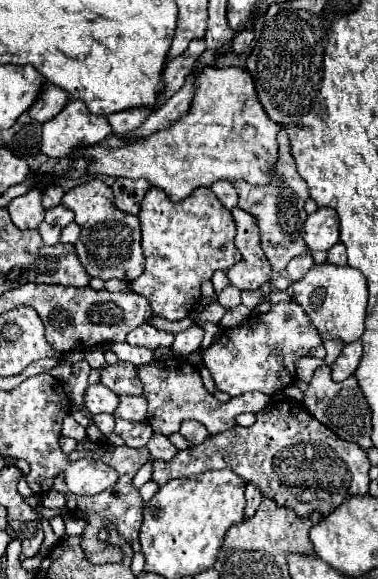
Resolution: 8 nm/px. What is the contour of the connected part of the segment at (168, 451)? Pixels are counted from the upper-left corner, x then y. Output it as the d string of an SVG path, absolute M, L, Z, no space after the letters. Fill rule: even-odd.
M154 434L146 448L150 450L150 456L154 460L162 460L162 462L170 462L178 454L178 448L162 434Z

